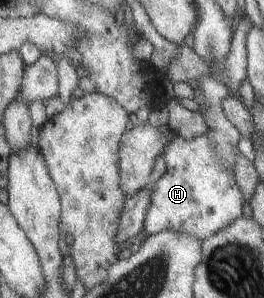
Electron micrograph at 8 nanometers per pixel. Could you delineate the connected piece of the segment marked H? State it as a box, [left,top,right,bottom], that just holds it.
[144,135,247,242]

